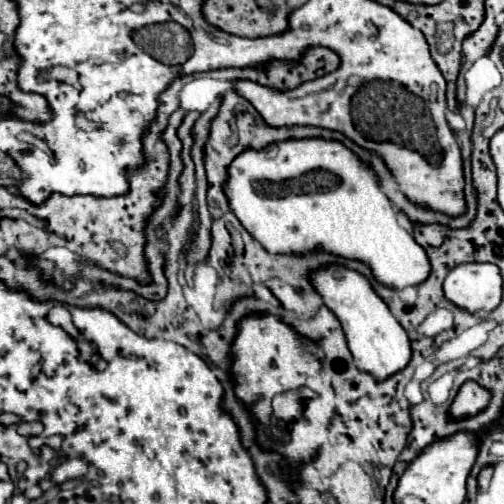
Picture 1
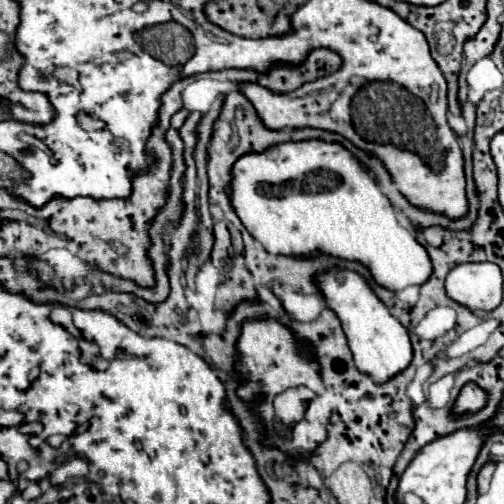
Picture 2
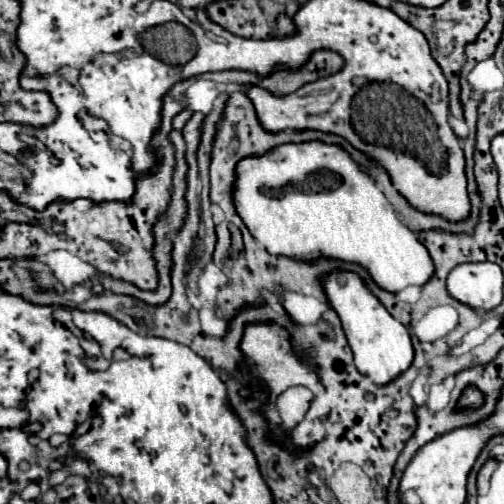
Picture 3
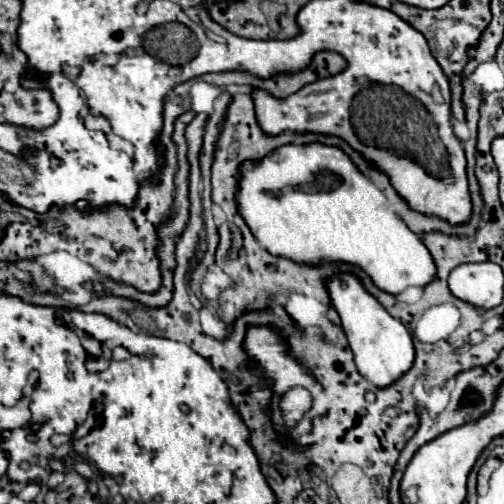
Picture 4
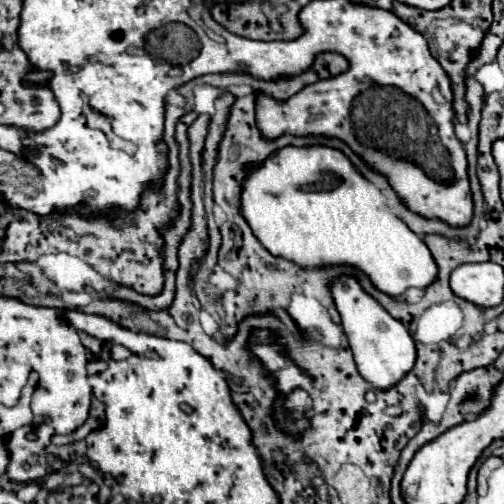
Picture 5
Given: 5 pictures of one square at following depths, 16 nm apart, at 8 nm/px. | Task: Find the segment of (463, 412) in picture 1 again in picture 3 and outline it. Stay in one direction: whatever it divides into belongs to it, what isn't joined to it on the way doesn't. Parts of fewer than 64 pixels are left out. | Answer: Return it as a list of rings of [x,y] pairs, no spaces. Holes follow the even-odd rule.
[[[474,384],[466,386],[458,398],[458,404],[456,404],[456,410],[478,410],[480,406],[484,406],[484,392],[478,390]]]

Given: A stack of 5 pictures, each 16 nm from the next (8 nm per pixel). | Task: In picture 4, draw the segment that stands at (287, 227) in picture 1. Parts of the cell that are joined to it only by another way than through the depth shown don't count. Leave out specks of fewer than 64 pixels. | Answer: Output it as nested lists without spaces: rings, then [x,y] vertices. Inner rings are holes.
[[[320,142],[300,146],[286,144],[260,160],[244,160],[238,172],[236,204],[240,208],[240,216],[270,254],[292,258],[302,264],[318,264],[320,260],[352,262],[366,270],[378,288],[390,294],[398,294],[406,286],[422,288],[434,278],[436,266],[418,234],[414,234],[392,212],[386,196],[338,146],[326,146]]]

